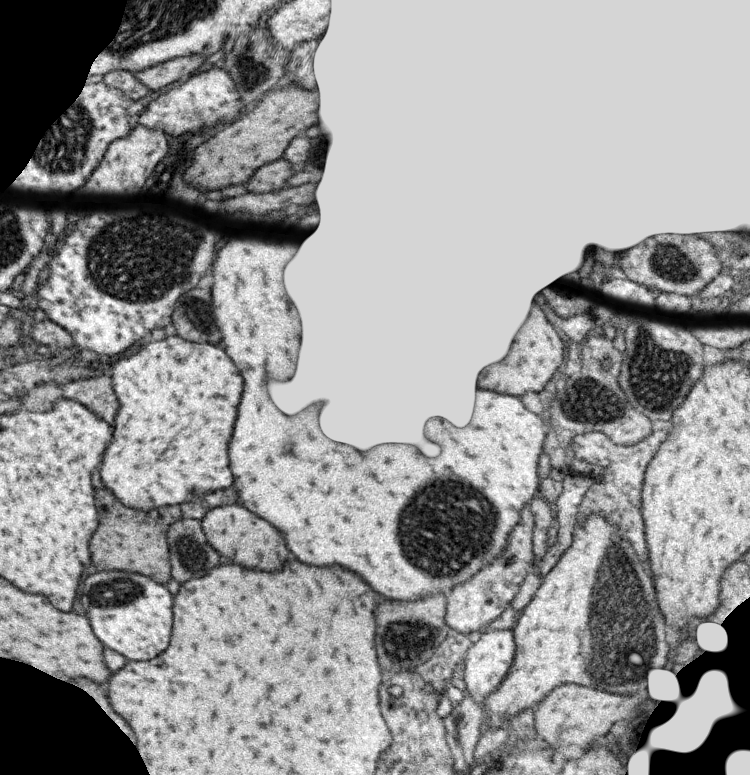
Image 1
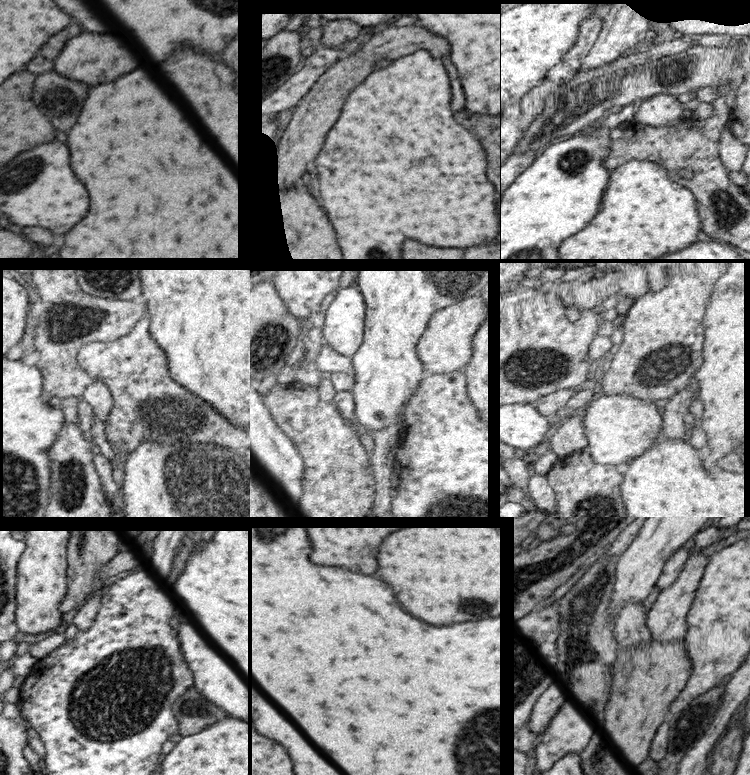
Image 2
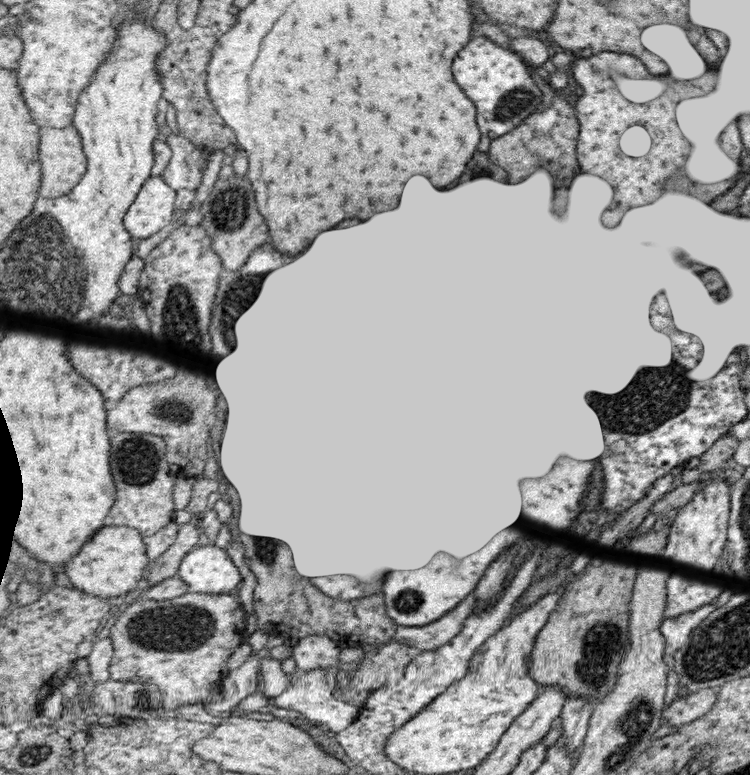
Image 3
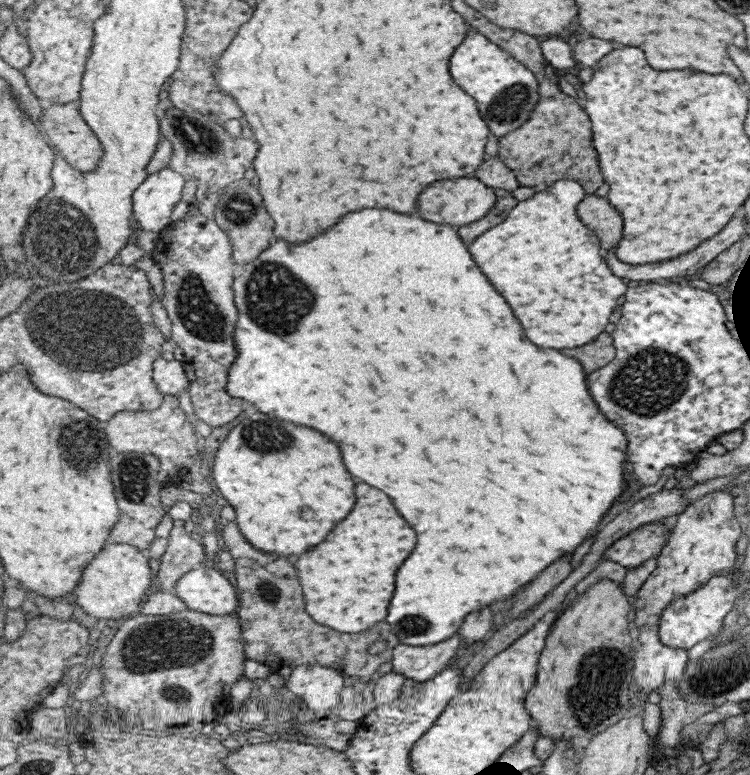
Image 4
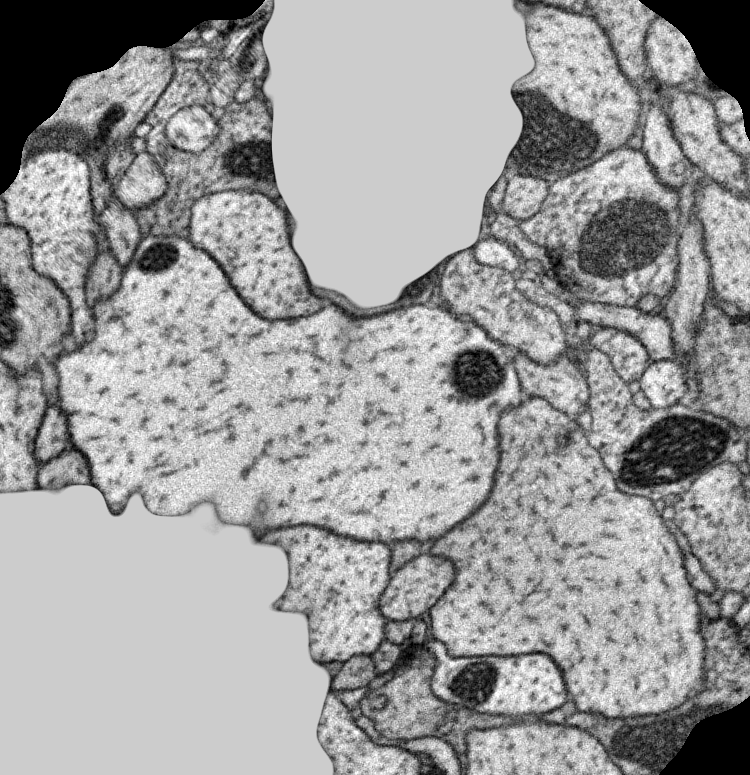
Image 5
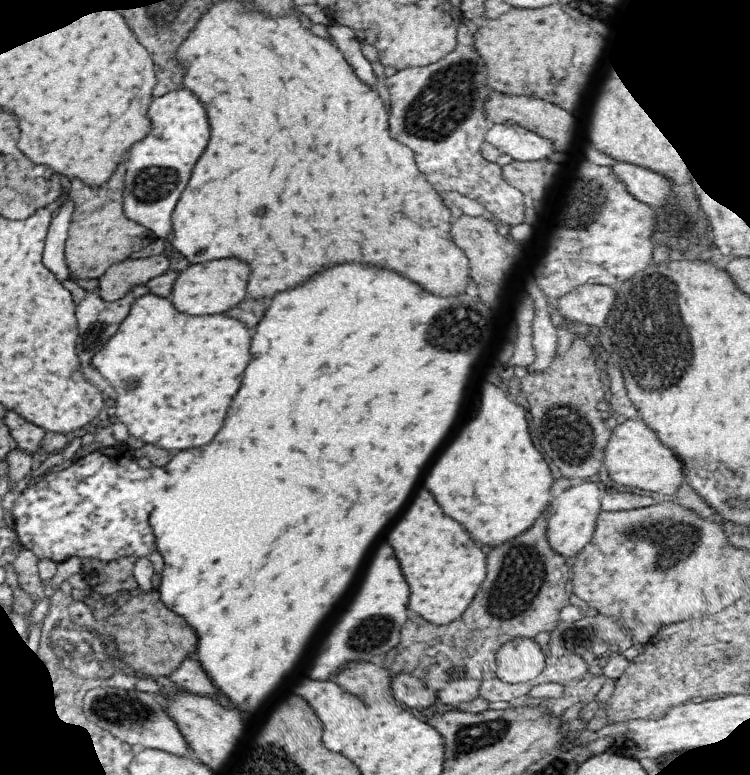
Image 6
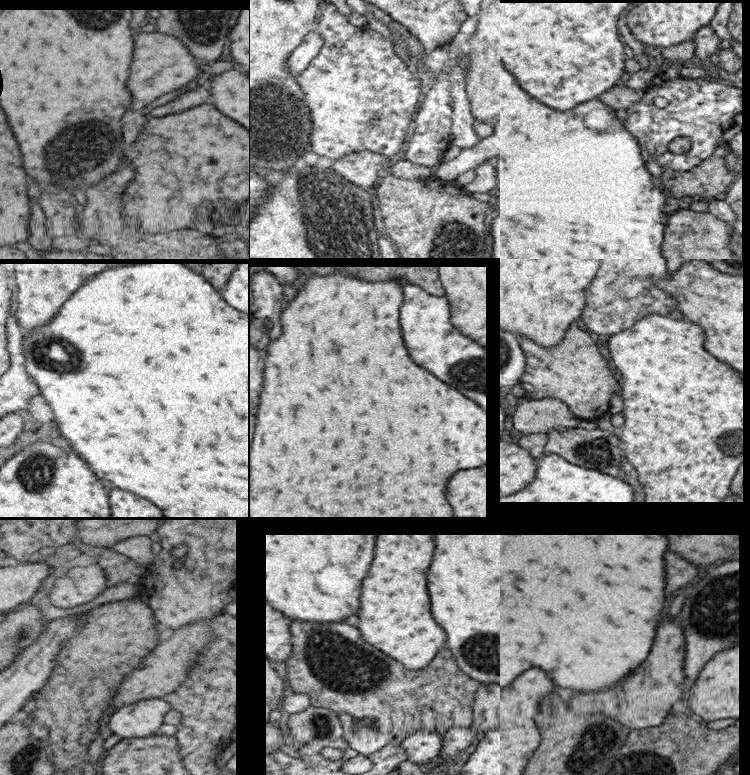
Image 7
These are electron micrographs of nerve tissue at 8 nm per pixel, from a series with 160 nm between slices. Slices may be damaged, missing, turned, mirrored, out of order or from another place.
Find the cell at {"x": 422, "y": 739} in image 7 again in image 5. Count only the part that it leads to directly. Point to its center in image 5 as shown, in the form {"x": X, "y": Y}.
{"x": 141, "y": 184}

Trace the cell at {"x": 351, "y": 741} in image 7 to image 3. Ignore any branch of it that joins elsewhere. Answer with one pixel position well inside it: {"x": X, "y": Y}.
{"x": 312, "y": 652}

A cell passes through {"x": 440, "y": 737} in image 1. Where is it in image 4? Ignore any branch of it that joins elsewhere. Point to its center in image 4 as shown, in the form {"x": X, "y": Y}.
{"x": 215, "y": 14}

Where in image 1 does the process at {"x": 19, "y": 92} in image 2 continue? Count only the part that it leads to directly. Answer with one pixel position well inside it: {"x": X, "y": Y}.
{"x": 120, "y": 539}

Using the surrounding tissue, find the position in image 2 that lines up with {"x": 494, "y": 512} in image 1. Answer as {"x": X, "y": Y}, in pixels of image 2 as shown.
{"x": 44, "y": 464}

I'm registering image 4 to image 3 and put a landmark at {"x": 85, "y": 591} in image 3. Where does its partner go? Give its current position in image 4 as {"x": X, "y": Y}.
{"x": 79, "y": 607}

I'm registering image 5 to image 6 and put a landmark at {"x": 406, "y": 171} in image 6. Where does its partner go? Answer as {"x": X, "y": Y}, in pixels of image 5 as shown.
{"x": 588, "y": 463}

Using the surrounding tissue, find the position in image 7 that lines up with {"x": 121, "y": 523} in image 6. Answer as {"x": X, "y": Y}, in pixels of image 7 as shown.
{"x": 661, "y": 143}

